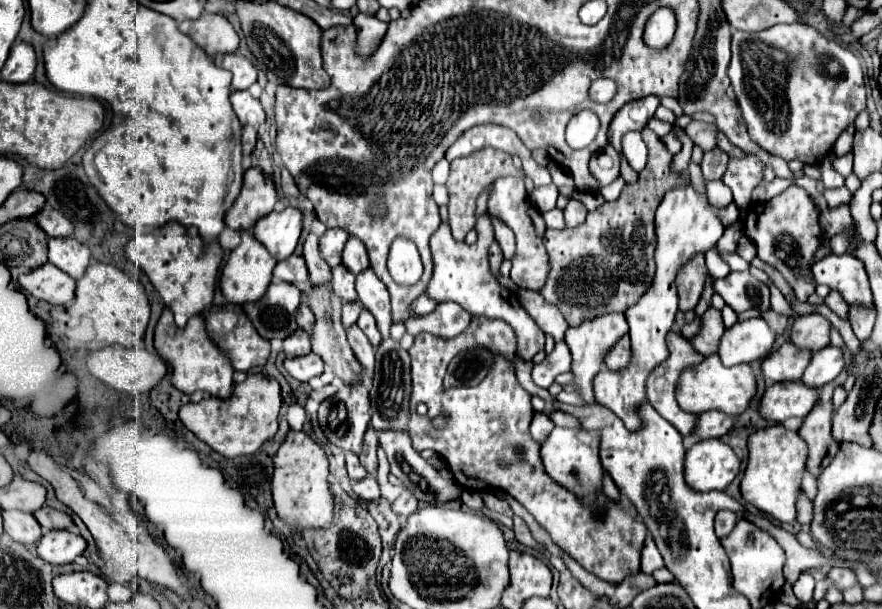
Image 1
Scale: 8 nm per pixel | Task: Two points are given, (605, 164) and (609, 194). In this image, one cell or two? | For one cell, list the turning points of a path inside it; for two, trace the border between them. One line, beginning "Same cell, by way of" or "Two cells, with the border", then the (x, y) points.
Two cells, with the border (600, 187), (608, 186), (609, 184), (611, 184), (611, 182), (614, 182), (620, 175)

